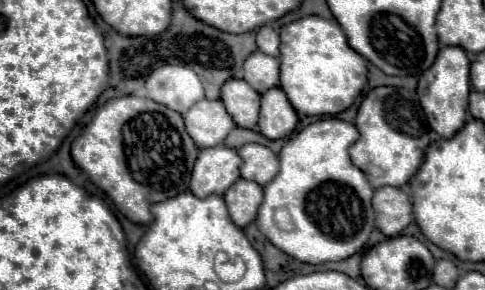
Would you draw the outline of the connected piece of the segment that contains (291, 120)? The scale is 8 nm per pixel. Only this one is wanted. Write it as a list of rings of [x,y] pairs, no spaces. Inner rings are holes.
[[[272,87],[262,95],[260,107],[260,133],[268,139],[282,139],[288,137],[298,125],[298,113],[288,103],[288,97],[280,87]]]

